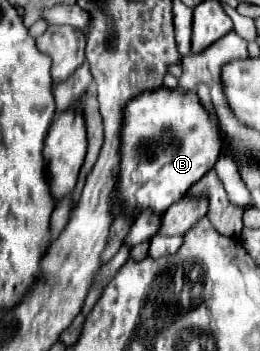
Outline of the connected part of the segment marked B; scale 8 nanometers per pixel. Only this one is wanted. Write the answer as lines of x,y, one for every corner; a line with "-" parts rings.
157,88
157,90
147,90
139,96
135,96
127,108
125,108
125,118
123,118
123,128
121,128
121,182
119,182
119,194
123,198
119,214
129,212
137,216
143,210
153,210
157,214
163,214
171,204
181,200
185,192
197,184
209,170
215,168
217,158
221,152
229,152
233,160
235,158
235,148
231,138
221,130
215,114
211,114
199,100
195,90
185,90
185,88

